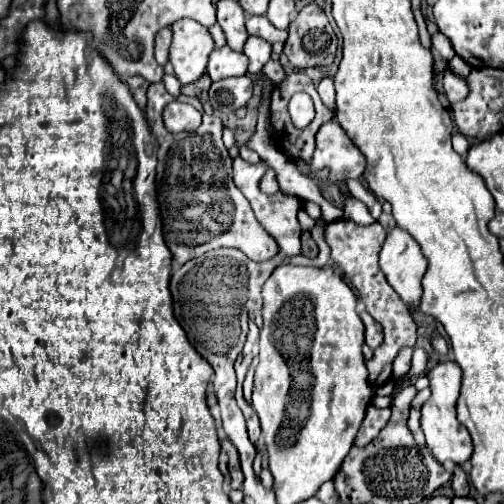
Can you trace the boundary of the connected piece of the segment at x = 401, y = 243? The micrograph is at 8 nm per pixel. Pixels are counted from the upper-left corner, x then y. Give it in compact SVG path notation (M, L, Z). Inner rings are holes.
M396 227L388 233L380 251L380 269L394 291L400 293L400 299L408 305L408 309L420 309L420 279L426 271L426 259L406 231Z

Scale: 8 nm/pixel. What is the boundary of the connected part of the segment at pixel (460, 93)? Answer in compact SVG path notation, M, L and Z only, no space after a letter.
M446 69L446 75L444 75L444 91L446 91L446 99L450 103L456 103L456 101L462 101L468 93L468 87L466 87L466 81L452 75L448 69Z

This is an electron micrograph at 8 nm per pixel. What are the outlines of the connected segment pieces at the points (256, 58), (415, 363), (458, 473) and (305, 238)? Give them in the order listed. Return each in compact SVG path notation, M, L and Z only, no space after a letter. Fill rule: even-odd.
M248 37L246 45L244 45L244 53L250 59L248 73L254 75L254 73L260 73L260 69L270 61L272 47L270 47L268 41L264 41L260 37Z
M415 348L413 350L412 367L410 367L410 371L408 371L404 377L394 379L394 383L400 383L402 379L412 379L412 377L418 377L420 373L424 373L424 371L426 371L427 362L428 358L425 350L422 348Z
M462 467L454 469L452 489L454 489L454 495L458 495L458 497L466 497L468 495L468 475L466 475L466 471Z
M310 231L302 233L302 255L306 255L306 257L316 257L318 255L318 247L316 247L314 239L310 237Z

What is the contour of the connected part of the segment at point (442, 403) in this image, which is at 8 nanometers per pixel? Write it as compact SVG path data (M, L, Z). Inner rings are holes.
M442 361L442 363L438 363L436 367L432 367L428 371L432 395L422 405L420 423L422 423L422 431L426 435L426 445L428 445L428 449L432 451L432 455L438 463L444 463L444 461L450 459L456 465L462 465L472 455L470 433L456 419L456 401L458 401L458 395L460 395L460 377L462 377L462 369L454 361Z

